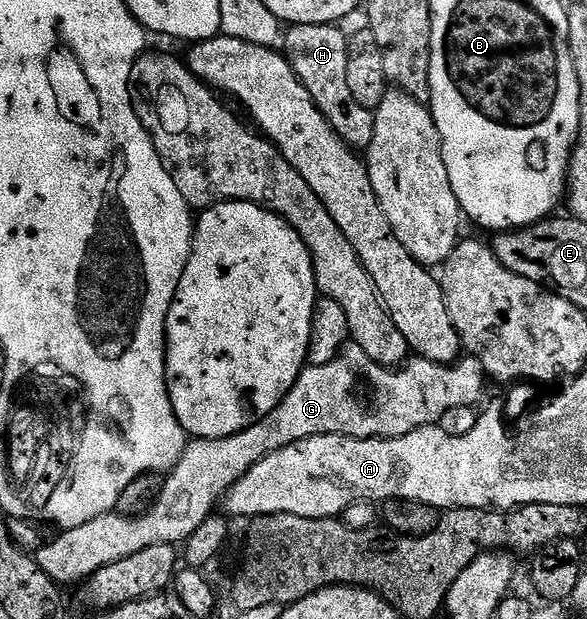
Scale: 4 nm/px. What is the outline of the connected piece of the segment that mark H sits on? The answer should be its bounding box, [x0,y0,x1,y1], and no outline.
[282,24,374,148]

